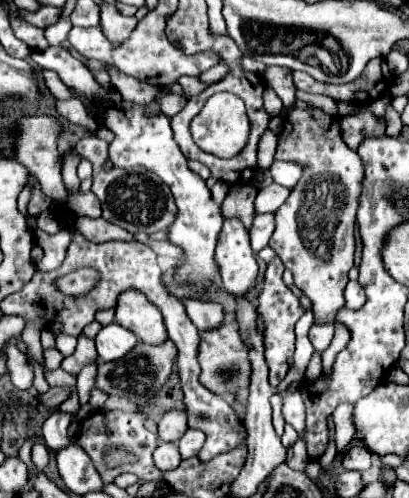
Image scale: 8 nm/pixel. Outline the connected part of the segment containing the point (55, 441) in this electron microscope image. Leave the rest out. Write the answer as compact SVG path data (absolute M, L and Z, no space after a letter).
M56 410L52 412L44 426L42 426L42 432L44 432L44 440L46 440L46 446L52 450L52 452L58 452L62 446L68 444L68 436L66 436L66 430L70 426L70 422L74 418L80 418L84 416L82 412L76 412L76 414L68 414L68 412L62 412L62 410Z

